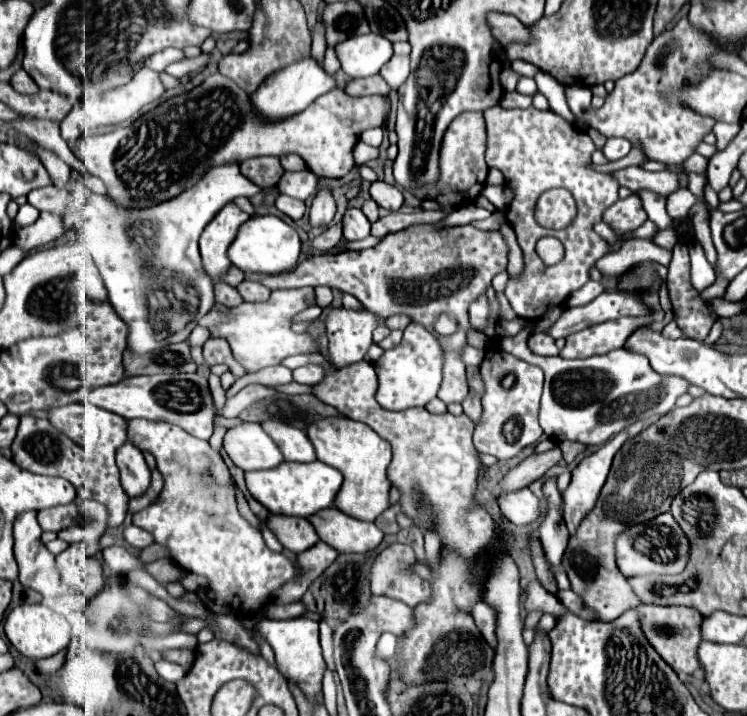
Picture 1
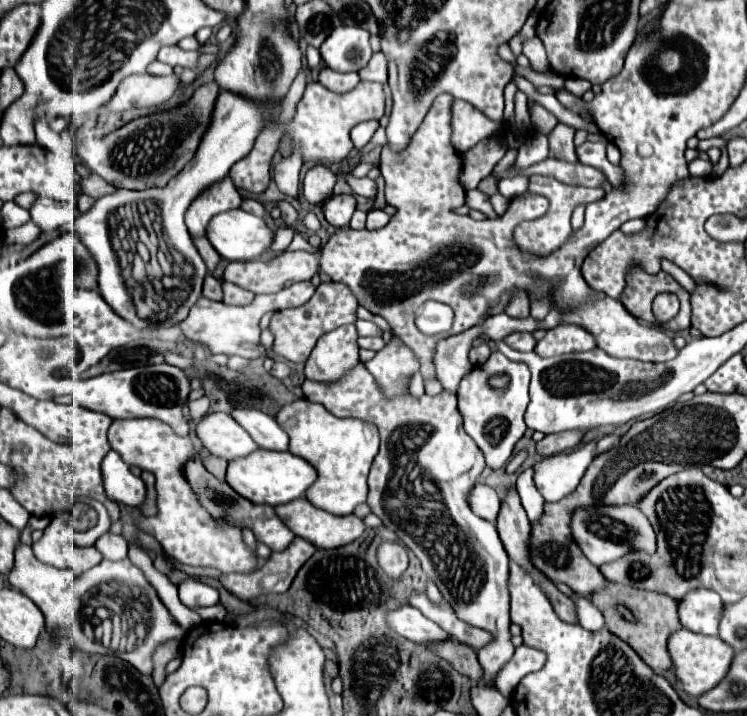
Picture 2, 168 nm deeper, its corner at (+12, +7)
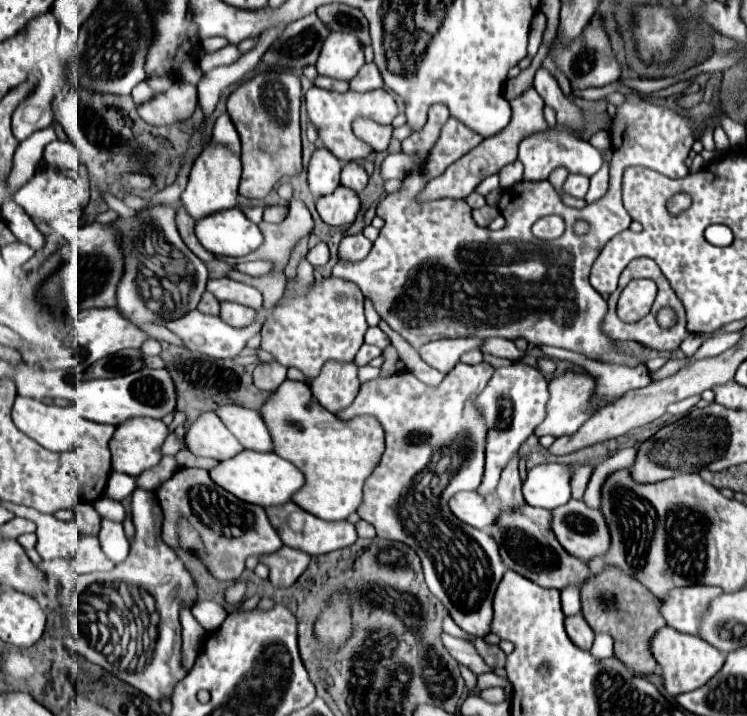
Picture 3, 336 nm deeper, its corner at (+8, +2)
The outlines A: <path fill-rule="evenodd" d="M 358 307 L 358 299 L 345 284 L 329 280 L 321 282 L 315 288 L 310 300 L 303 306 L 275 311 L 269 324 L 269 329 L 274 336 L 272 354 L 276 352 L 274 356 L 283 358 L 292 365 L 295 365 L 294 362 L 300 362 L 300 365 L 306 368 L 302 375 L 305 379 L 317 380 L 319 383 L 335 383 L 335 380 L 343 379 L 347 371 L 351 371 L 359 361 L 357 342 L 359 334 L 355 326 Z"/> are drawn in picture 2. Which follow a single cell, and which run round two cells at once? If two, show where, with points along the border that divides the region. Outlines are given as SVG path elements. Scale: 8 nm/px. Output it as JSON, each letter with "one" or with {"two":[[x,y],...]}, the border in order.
{"A":{"two":[[354,323],[345,323],[324,333],[315,342],[303,365]]}}

